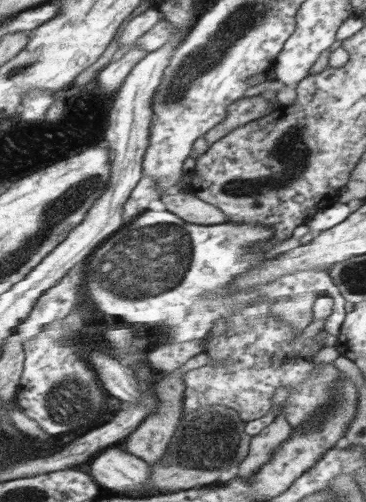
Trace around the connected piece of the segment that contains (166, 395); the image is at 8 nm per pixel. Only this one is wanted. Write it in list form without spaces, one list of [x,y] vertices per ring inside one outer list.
[[[171,372],[171,374],[157,374],[157,380],[153,382],[153,394],[159,402],[157,412],[149,414],[139,426],[137,430],[133,430],[127,438],[125,438],[125,452],[129,452],[131,456],[143,460],[151,470],[157,468],[157,464],[161,464],[161,458],[167,454],[167,446],[175,434],[175,430],[179,428],[181,422],[181,414],[183,414],[183,372]]]

